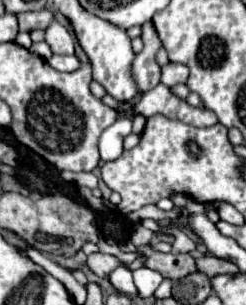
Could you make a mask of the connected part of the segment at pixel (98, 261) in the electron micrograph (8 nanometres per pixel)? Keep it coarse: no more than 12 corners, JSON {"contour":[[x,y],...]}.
{"contour":[[101,254],[87,256],[87,266],[101,278],[107,278],[119,260]]}

